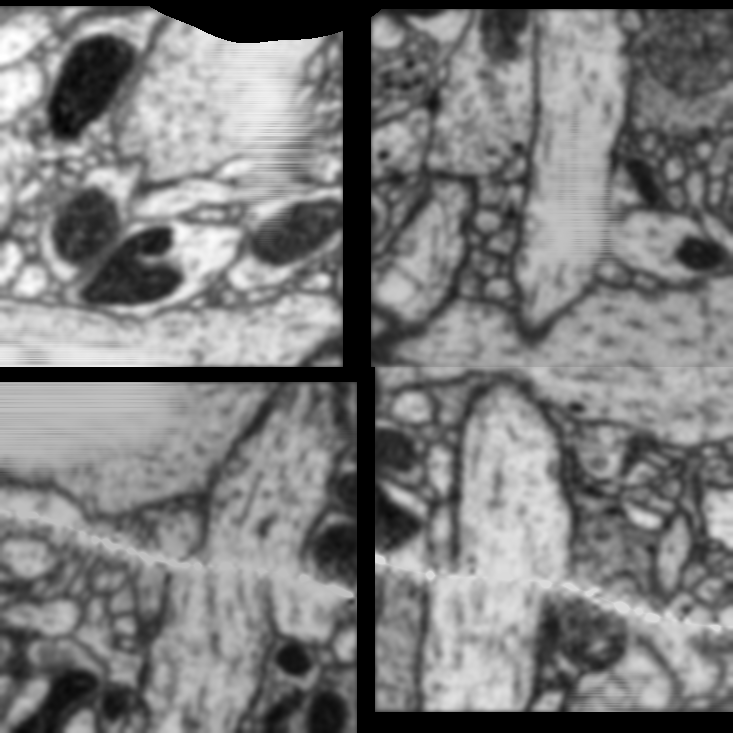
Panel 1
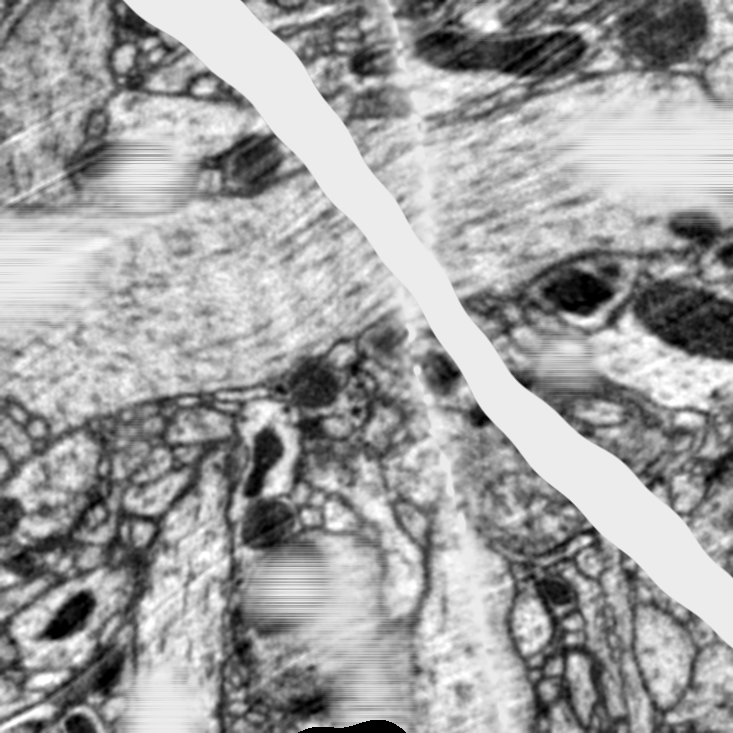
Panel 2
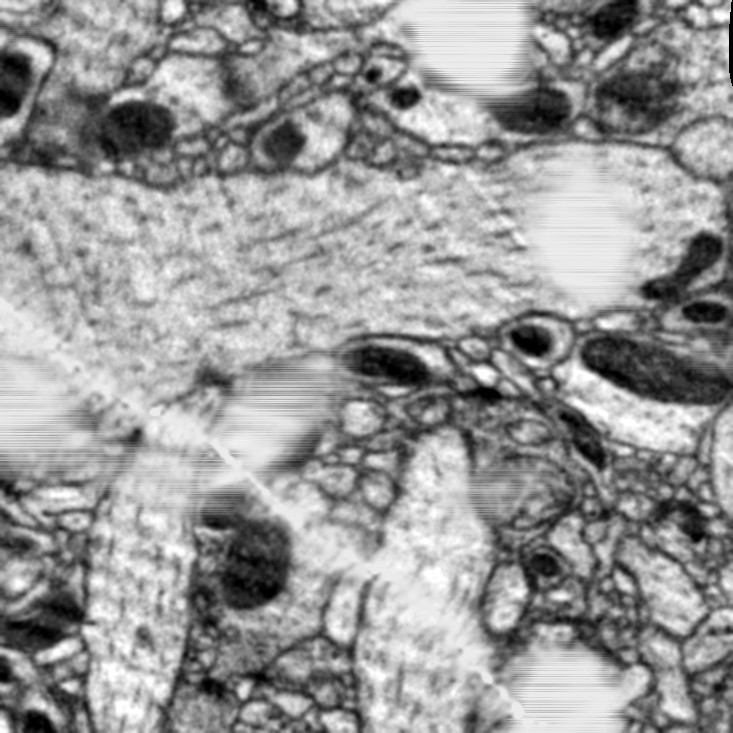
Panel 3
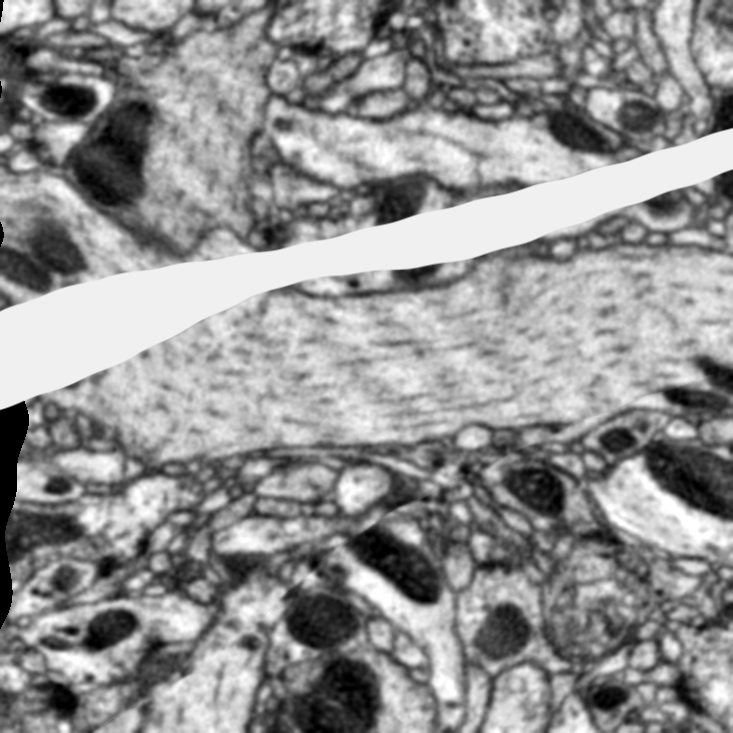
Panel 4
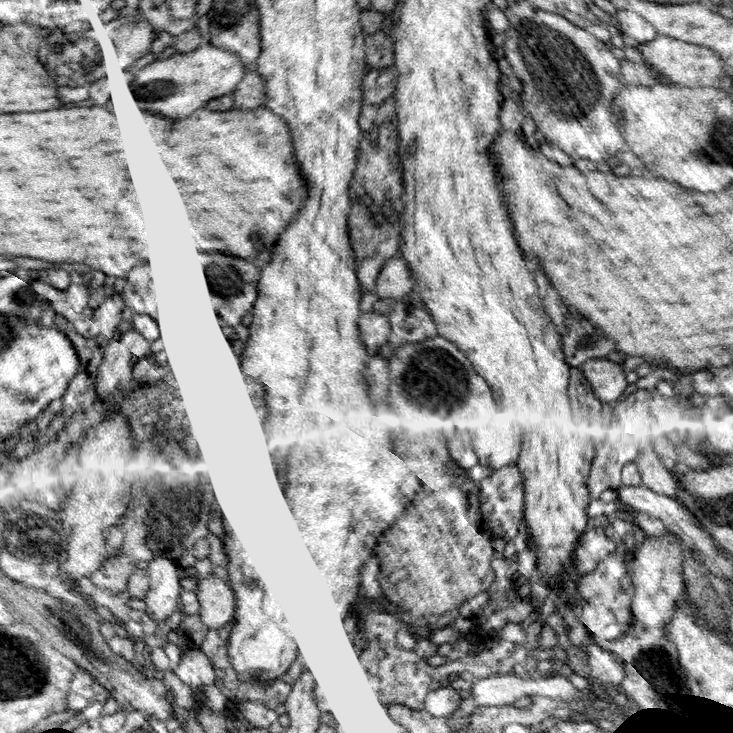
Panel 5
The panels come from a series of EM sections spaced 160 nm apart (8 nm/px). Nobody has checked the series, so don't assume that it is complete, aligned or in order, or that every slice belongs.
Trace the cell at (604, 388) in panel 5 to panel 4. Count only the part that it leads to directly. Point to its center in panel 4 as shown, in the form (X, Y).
(300, 482)

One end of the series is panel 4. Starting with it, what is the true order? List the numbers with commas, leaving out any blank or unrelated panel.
4, 2, 3, 1, 5

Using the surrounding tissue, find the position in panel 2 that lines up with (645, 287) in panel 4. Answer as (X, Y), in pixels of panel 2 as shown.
(527, 142)

